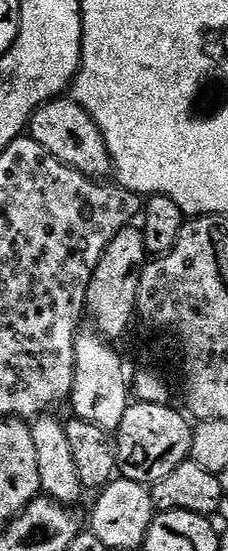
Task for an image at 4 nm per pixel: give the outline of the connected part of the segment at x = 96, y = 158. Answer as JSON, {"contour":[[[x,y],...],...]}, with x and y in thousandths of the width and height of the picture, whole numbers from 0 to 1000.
{"contour":[[[263,178],[211,181],[136,211],[127,227],[132,252],[158,254],[232,287],[285,301],[404,323],[452,323],[491,310],[487,283],[474,279],[452,245],[382,201],[325,180]]]}

